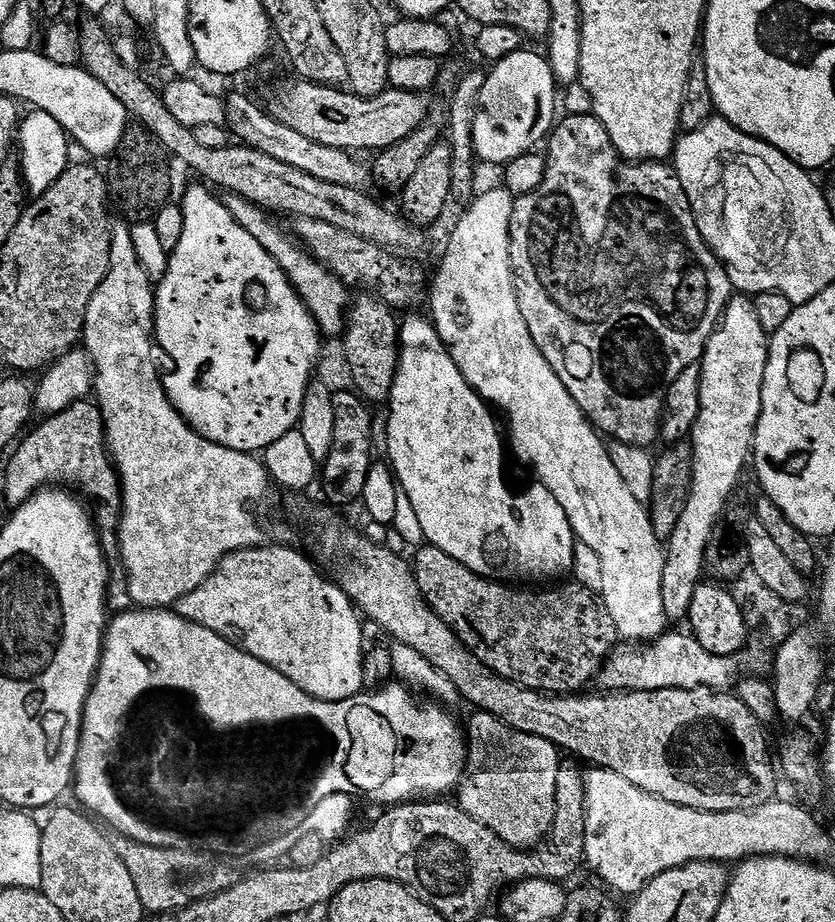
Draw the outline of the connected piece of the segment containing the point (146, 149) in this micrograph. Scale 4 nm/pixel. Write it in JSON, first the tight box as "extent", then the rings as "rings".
{"extent":[106,126,172,222],"rings":[[[129,126],[124,131],[124,137],[120,139],[120,145],[116,147],[110,159],[107,161],[108,172],[106,168],[106,183],[111,196],[116,204],[120,207],[120,212],[125,221],[128,222],[148,222],[155,217],[156,211],[163,208],[169,203],[172,192],[172,168],[170,157],[164,151],[164,147],[149,134],[145,128],[139,126]]]}

